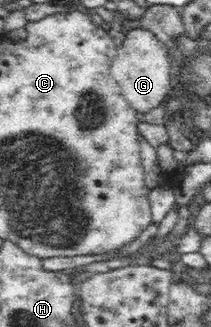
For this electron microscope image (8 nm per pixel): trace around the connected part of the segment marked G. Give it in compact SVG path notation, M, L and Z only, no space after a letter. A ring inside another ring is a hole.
M136 27L125 32L124 41L117 54L110 68L110 75L117 80L126 102L141 114L163 104L161 101L169 93L171 76L169 51L164 44L149 30Z

